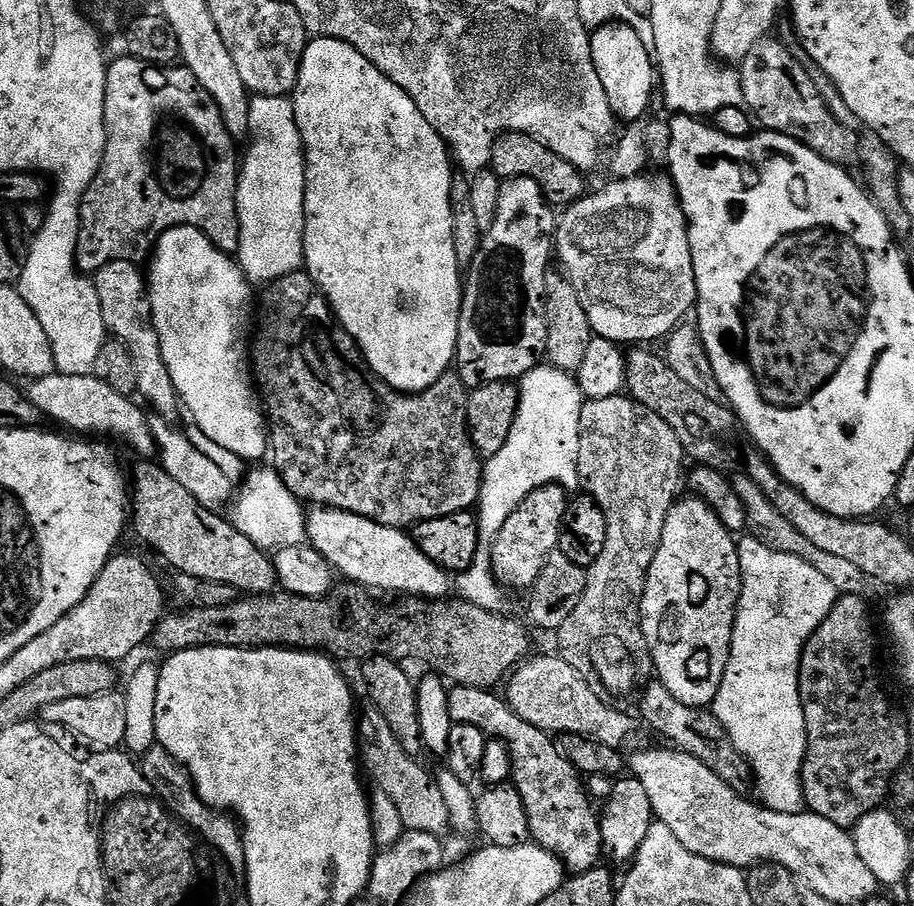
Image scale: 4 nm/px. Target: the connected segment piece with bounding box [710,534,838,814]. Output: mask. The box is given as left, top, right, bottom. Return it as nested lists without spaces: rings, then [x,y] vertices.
[[[751,534],[743,539],[738,544],[740,601],[736,607],[732,649],[722,686],[712,699],[710,711],[722,722],[726,734],[730,734],[730,742],[747,758],[764,807],[782,814],[798,814],[806,808],[800,775],[808,745],[808,727],[800,697],[800,659],[806,642],[835,606],[838,593],[830,578],[814,570],[810,562],[794,554],[782,554]]]

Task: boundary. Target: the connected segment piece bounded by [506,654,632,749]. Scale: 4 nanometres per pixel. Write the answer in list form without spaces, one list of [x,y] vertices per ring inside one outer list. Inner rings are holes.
[[[558,654],[552,656],[536,656],[524,661],[506,681],[506,699],[508,705],[519,714],[521,721],[530,726],[538,726],[538,730],[549,734],[567,734],[570,736],[589,736],[591,740],[602,742],[611,748],[623,749],[624,739],[632,732],[632,720],[624,712],[619,712],[612,704],[607,704],[605,697],[583,676],[570,662],[563,660]]]

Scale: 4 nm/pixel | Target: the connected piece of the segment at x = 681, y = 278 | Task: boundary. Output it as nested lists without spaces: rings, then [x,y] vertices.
[[[648,174],[630,176],[627,178],[616,178],[605,186],[601,192],[585,194],[574,204],[569,204],[563,209],[556,226],[554,237],[554,252],[558,257],[558,264],[564,267],[567,283],[578,290],[578,298],[582,298],[582,306],[586,306],[586,314],[590,318],[590,326],[595,335],[606,338],[610,342],[621,346],[636,346],[641,342],[652,342],[667,337],[673,328],[677,327],[685,319],[684,316],[693,311],[696,303],[696,275],[694,274],[694,262],[692,261],[692,251],[690,250],[690,238],[688,237],[688,220],[684,216],[684,209],[681,207],[681,198],[677,188],[671,179],[651,180]]]

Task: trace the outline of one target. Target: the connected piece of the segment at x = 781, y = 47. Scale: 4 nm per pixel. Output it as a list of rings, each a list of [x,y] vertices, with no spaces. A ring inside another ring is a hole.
[[[772,39],[760,40],[739,65],[738,86],[744,91],[747,109],[759,123],[760,120],[764,123],[767,131],[780,132],[802,142],[834,164],[847,165],[847,160],[857,155],[857,137],[851,136],[848,133],[849,125],[830,110],[821,85],[812,81],[811,74],[800,65],[799,58],[782,41]]]

